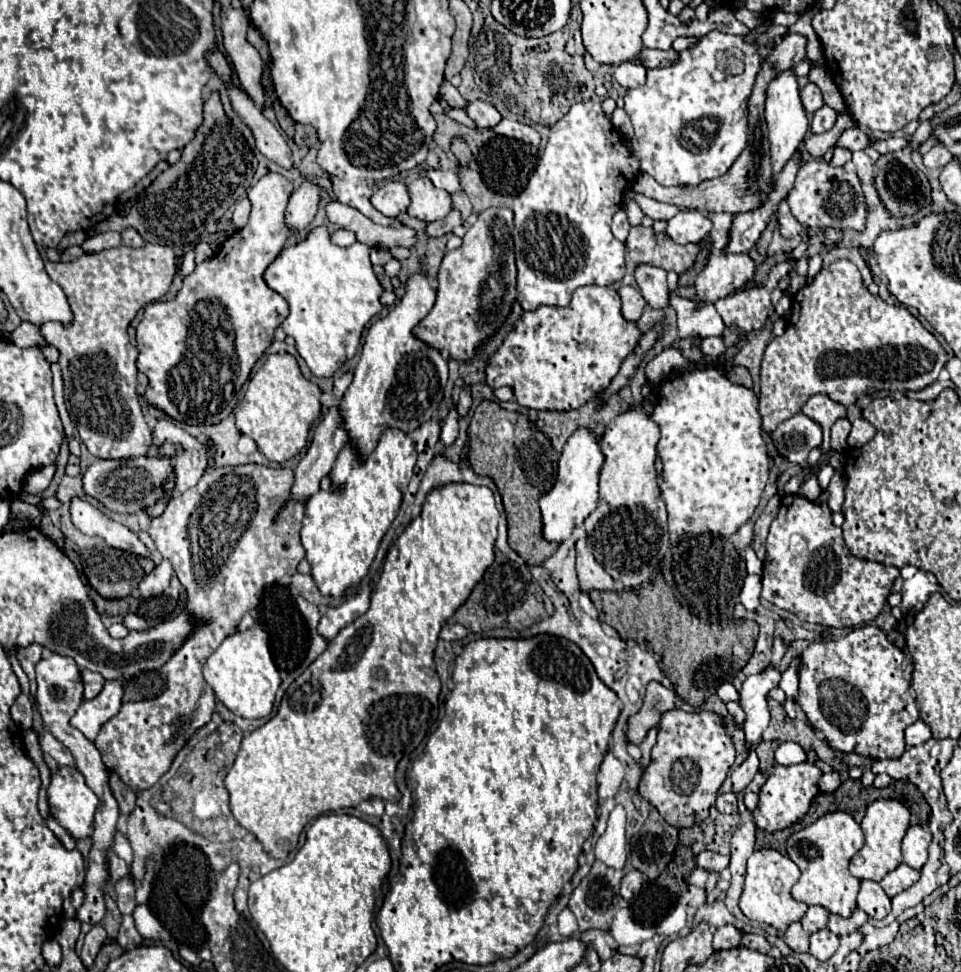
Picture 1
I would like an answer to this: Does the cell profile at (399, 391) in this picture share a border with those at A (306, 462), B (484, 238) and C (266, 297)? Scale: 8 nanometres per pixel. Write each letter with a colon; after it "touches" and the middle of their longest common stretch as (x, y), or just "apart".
A: touches (341, 422)
B: touches (420, 321)
C: apart

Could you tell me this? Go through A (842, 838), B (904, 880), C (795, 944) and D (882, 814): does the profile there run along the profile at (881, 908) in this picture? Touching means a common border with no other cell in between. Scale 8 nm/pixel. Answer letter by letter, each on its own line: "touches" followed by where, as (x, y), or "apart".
A: touches (857, 893)
B: touches (884, 891)
C: apart
D: touches (870, 879)

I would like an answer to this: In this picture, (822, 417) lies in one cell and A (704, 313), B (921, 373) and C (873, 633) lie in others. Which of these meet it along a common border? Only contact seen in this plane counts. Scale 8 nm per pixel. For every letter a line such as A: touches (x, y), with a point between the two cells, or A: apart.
A: apart
B: touches (824, 395)
C: apart

